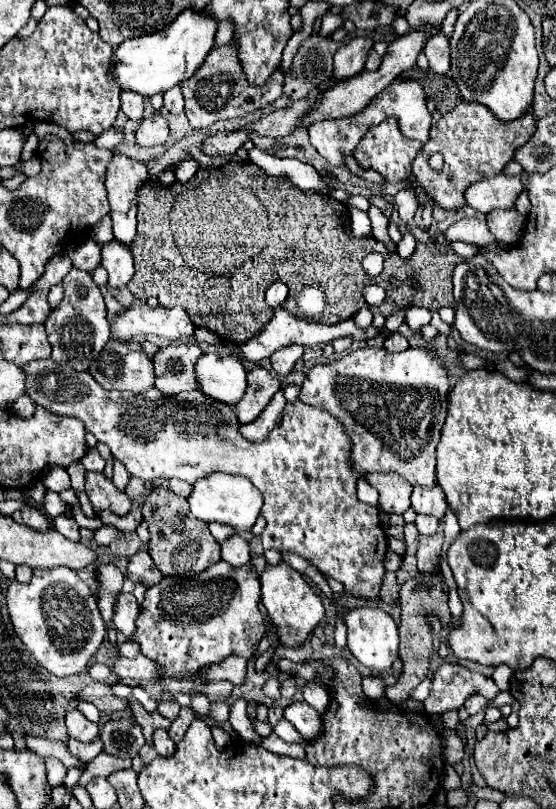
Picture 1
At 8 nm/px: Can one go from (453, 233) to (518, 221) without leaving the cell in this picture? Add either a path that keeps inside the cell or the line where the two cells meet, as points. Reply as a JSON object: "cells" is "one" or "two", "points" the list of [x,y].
{"cells":"two","points":[[484,216],[486,219],[486,224],[490,229],[490,232],[492,232],[492,234],[498,240],[501,240],[502,242],[509,244],[510,246]]}

